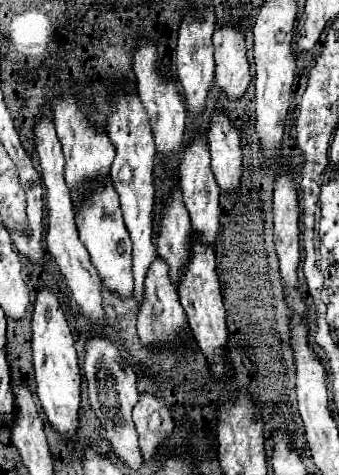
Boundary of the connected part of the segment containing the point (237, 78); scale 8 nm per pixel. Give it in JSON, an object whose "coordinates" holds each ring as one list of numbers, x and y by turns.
{"coordinates":[[237,25,219,27,213,33,215,45,215,83,229,97,239,99,251,81,243,29]]}

